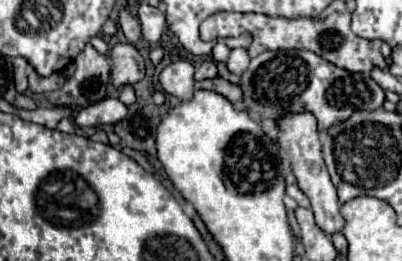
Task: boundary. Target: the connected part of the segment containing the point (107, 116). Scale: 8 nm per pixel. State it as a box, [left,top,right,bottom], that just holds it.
[75,98,127,126]

